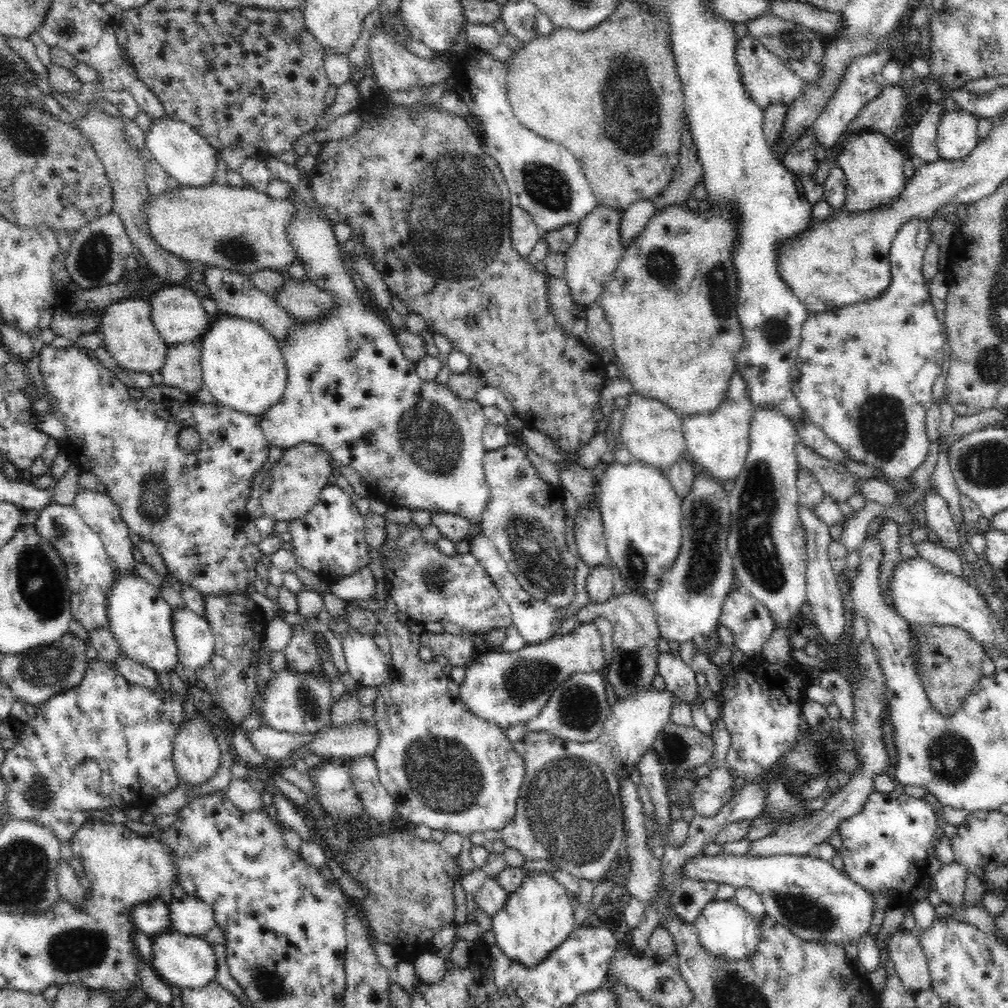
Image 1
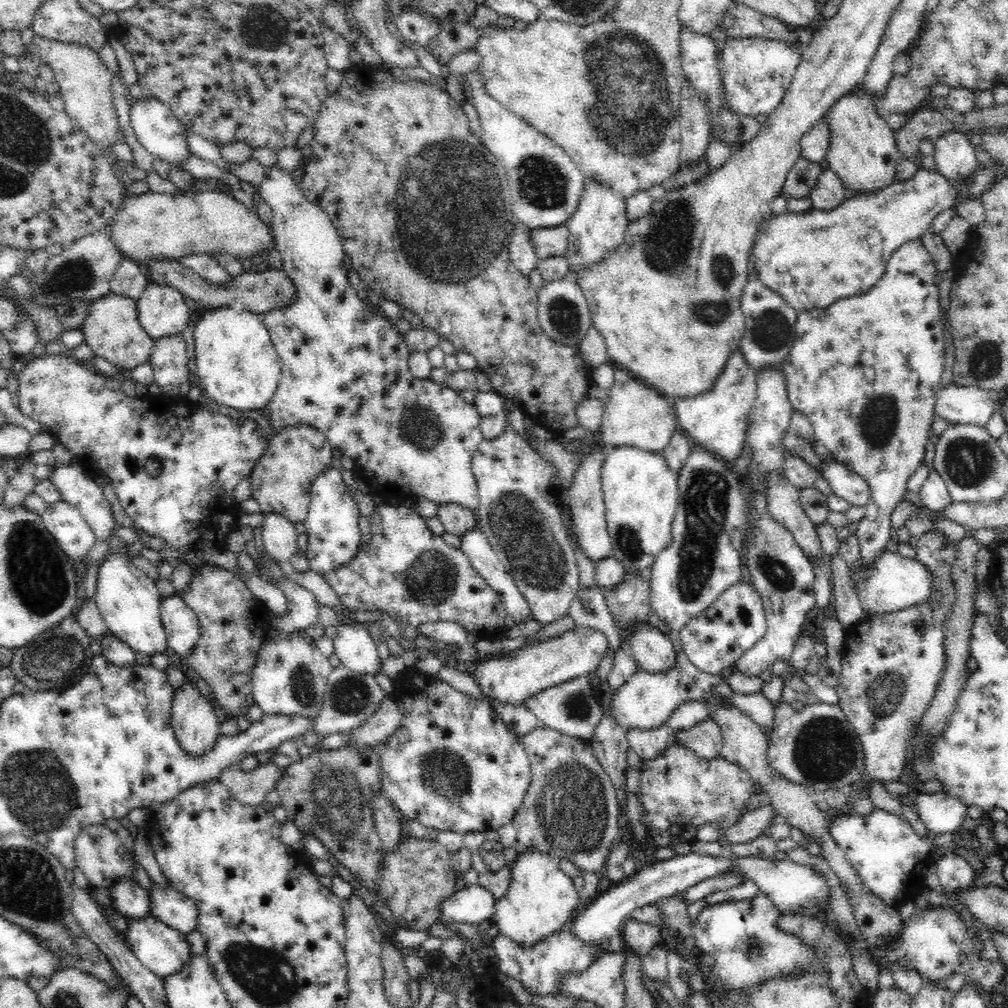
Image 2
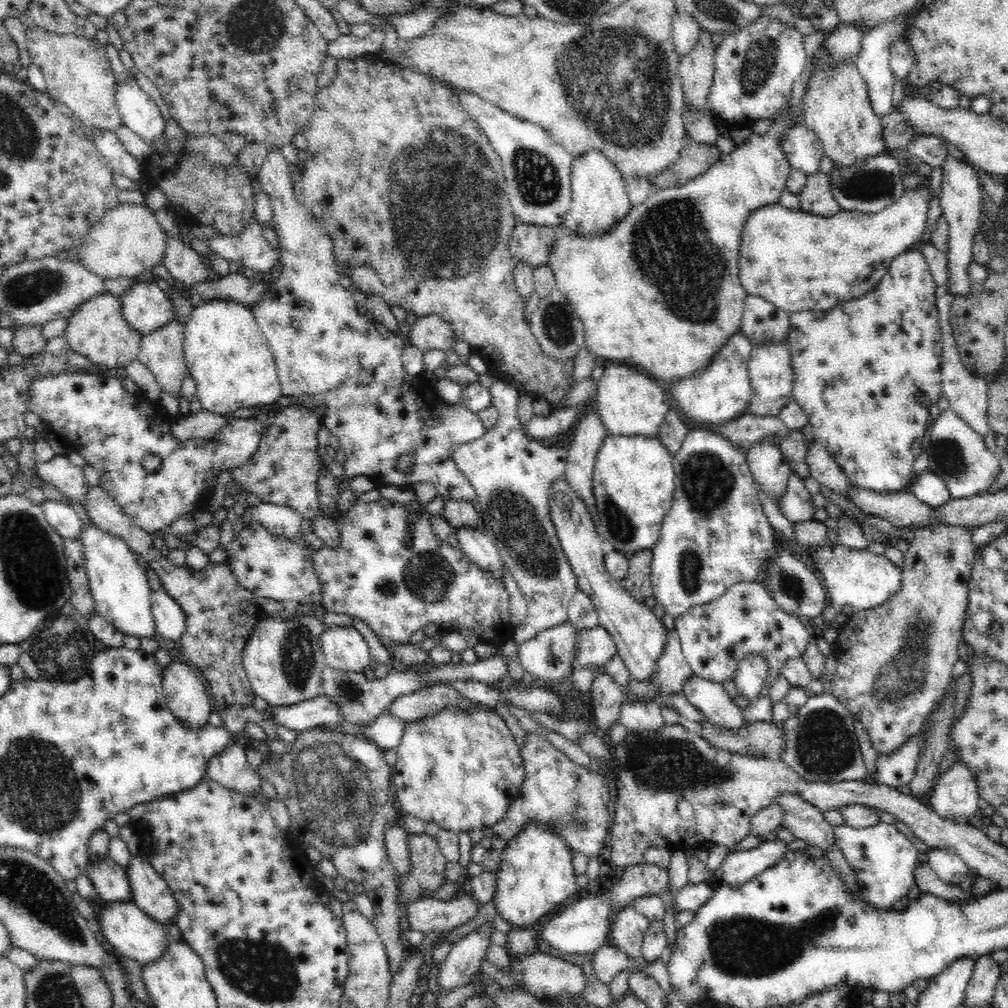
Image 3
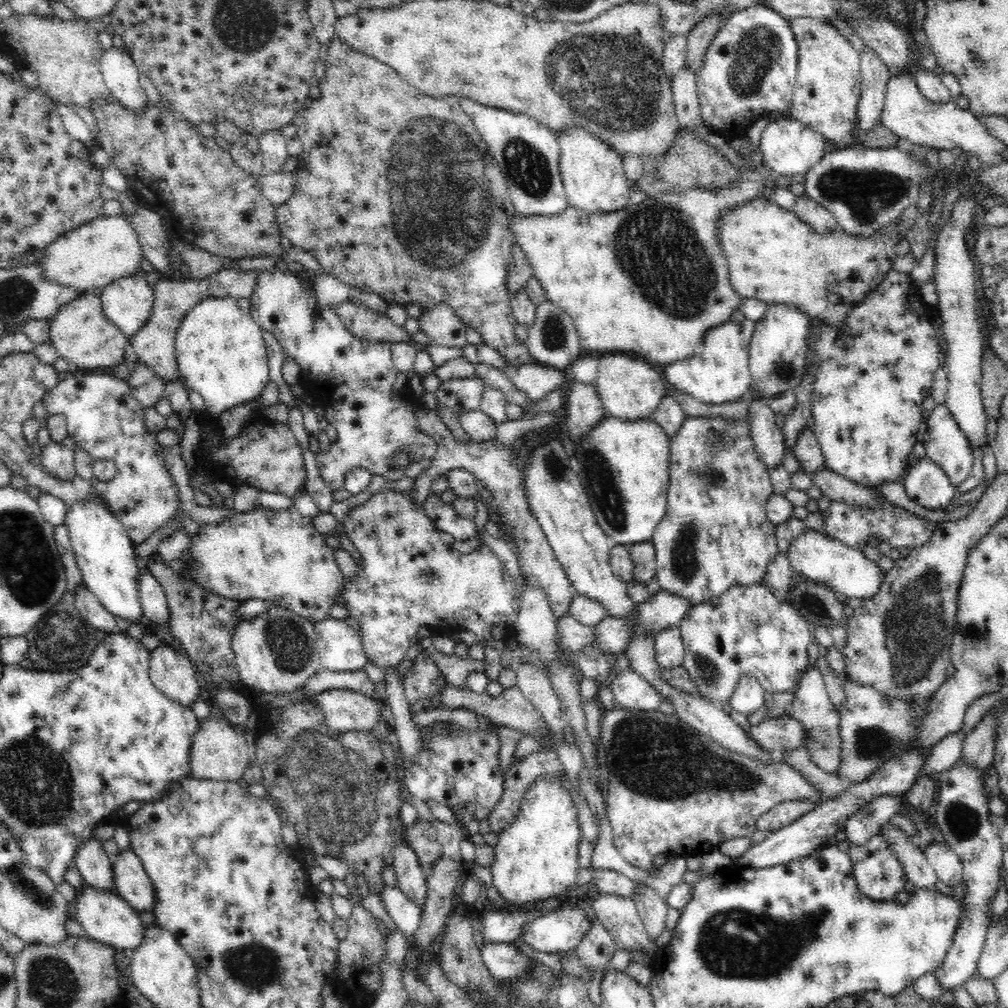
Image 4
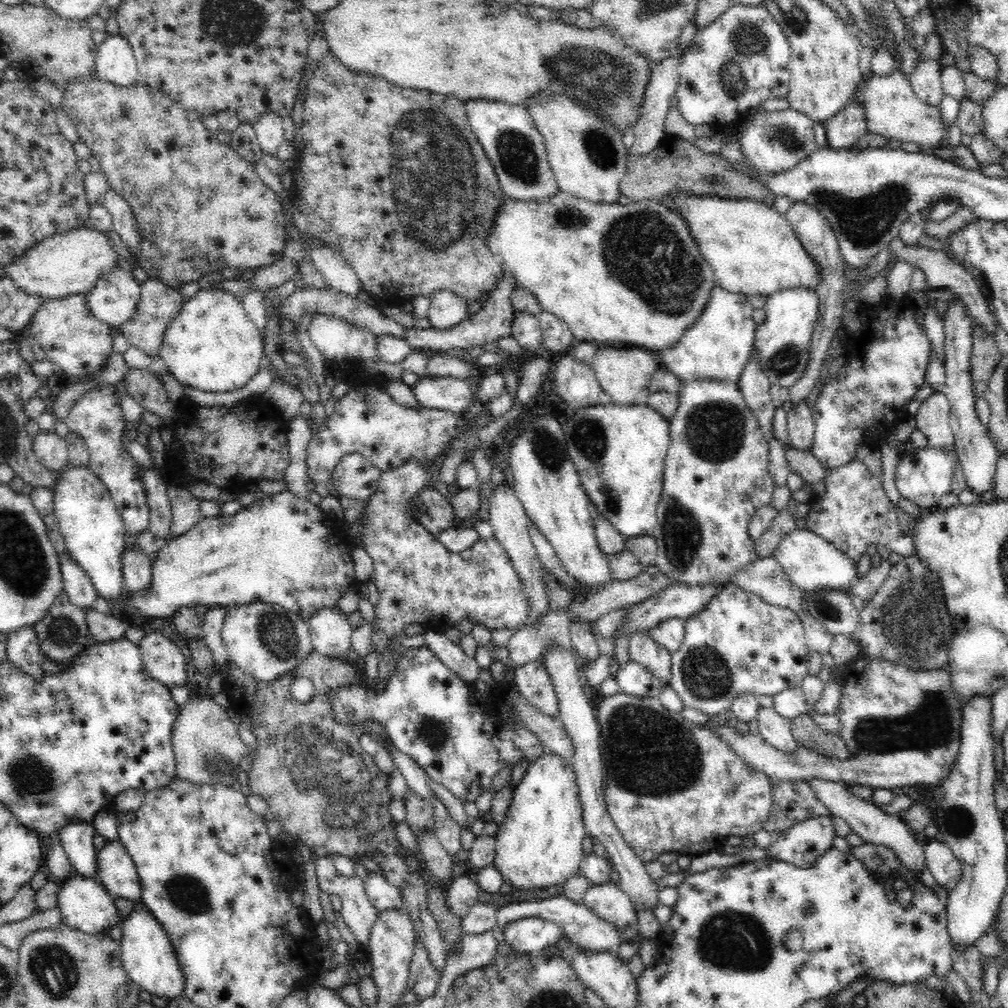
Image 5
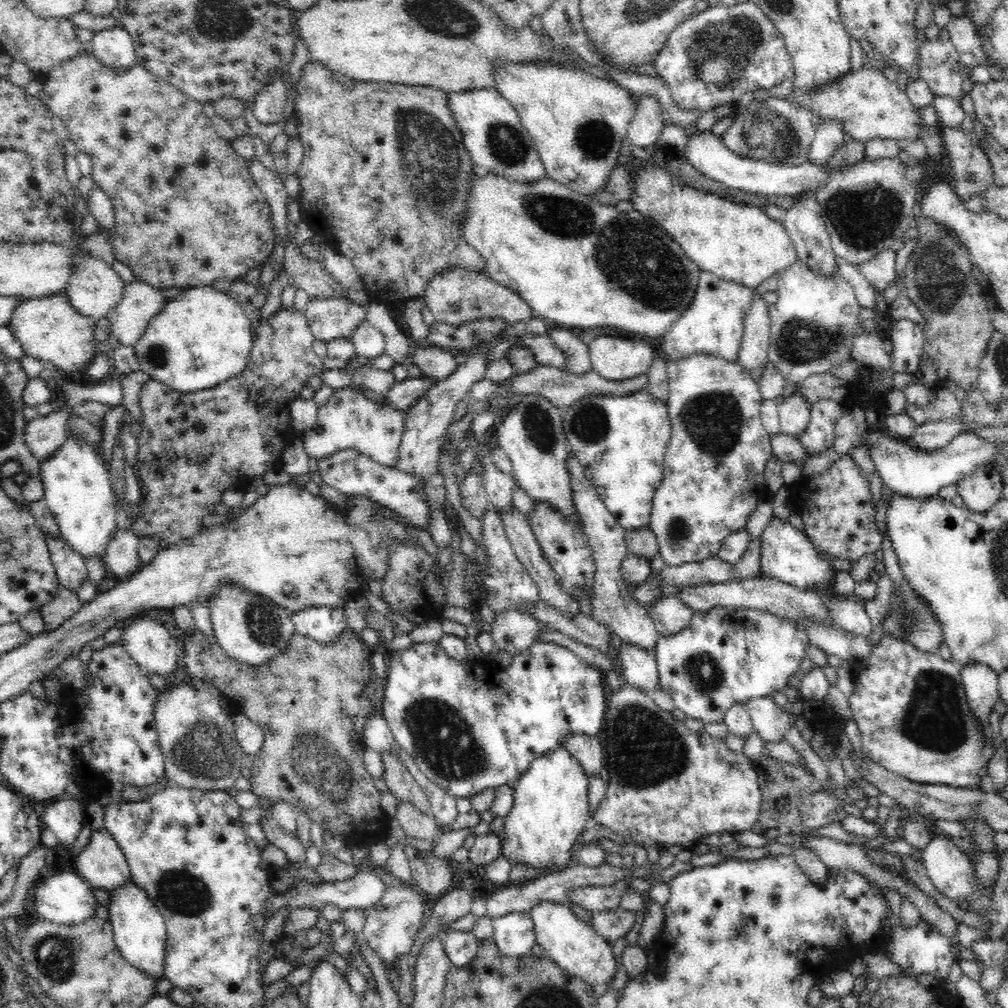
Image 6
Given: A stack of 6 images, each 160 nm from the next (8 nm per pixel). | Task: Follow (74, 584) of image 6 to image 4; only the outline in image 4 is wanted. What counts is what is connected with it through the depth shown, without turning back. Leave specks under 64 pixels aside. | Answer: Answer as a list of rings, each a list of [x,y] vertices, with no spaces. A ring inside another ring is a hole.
[[[83,584],[76,587],[73,592],[75,607],[80,612],[83,620],[90,622],[90,625],[96,627],[106,634],[118,633],[120,632],[116,621],[114,620],[114,615],[102,606],[102,603],[98,601],[96,595],[91,593]]]

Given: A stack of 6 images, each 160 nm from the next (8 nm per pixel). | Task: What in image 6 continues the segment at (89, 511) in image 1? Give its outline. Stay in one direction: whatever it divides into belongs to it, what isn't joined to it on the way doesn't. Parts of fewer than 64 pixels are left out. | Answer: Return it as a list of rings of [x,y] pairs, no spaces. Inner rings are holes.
[[[66,407],[52,411],[46,416],[36,416],[25,426],[25,440],[30,453],[38,460],[48,460],[65,444],[67,437],[66,420],[74,412]]]

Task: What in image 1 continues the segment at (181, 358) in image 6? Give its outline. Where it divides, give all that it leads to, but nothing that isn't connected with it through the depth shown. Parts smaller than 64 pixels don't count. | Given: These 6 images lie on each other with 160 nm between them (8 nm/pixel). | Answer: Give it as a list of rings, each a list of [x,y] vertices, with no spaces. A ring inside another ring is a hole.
[[[217,315],[198,341],[203,385],[216,402],[244,414],[260,416],[282,398],[287,383],[287,368],[279,343],[259,322]]]

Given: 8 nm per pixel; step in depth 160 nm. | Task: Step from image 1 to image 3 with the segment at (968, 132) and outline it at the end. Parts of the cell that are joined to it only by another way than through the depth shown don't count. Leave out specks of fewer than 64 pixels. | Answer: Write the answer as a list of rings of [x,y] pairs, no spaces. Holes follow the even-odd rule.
[[[948,154],[943,169],[942,188],[940,188],[939,206],[942,216],[948,223],[948,283],[947,287],[950,294],[955,298],[958,296],[968,296],[972,288],[972,278],[968,274],[968,266],[972,264],[972,248],[974,248],[974,238],[979,230],[985,230],[984,213],[980,209],[982,197],[980,197],[980,187],[978,185],[978,175],[974,171],[974,164],[966,163],[962,159],[954,159]]]

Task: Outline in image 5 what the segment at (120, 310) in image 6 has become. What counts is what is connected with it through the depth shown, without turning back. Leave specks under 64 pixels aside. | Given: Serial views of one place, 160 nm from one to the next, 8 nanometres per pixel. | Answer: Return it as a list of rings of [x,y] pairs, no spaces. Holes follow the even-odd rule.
[[[147,279],[140,283],[139,299],[134,309],[134,314],[124,323],[119,331],[124,335],[129,345],[144,350],[144,353],[159,357],[163,332],[165,328],[174,320],[186,298],[180,295],[178,288],[170,288],[158,279]]]

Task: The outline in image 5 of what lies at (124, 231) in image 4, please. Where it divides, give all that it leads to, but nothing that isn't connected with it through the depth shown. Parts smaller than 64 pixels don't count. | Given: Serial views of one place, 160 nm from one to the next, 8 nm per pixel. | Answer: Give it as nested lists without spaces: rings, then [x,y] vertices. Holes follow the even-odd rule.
[[[87,227],[50,236],[35,244],[11,263],[2,266],[2,276],[7,276],[20,290],[44,299],[63,299],[84,295],[94,288],[103,272],[118,266],[118,253],[110,245],[108,232]]]

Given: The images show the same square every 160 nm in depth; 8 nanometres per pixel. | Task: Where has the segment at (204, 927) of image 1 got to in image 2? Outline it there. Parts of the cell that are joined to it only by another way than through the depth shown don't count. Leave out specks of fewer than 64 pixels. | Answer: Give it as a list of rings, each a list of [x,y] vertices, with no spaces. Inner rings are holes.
[[[151,881],[147,891],[152,917],[184,935],[196,931],[199,920],[197,903],[170,885],[161,886]]]

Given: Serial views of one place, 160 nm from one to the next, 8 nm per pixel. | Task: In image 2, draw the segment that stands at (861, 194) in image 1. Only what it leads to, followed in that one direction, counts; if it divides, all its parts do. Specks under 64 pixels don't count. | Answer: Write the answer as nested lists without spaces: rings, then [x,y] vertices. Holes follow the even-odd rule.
[[[856,87],[842,96],[823,114],[830,131],[830,146],[825,159],[829,169],[842,179],[849,195],[870,194],[896,182],[896,165],[902,158],[895,134],[884,118],[878,115],[873,98]]]

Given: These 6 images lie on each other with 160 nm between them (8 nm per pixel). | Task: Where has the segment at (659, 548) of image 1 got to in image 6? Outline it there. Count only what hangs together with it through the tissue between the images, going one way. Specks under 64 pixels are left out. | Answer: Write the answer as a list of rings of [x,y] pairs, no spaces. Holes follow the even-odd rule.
[[[646,388],[626,396],[586,395],[571,404],[563,415],[564,432],[573,454],[582,464],[590,485],[611,516],[625,529],[646,527],[649,522],[655,492],[663,482],[664,458],[670,443],[671,424],[666,403],[655,399]]]

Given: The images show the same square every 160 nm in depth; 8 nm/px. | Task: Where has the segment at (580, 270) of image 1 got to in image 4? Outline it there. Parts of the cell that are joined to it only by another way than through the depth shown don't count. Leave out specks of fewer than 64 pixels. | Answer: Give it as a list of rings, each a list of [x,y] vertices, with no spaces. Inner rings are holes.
[[[572,125],[555,132],[560,145],[559,173],[563,180],[568,204],[585,213],[619,211],[629,203],[631,188],[623,169],[619,152],[590,134],[586,129]]]

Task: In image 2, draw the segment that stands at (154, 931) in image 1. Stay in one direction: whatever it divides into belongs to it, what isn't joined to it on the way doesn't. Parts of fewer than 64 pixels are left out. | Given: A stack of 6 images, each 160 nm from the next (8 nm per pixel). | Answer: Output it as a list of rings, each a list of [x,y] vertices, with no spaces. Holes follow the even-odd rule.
[[[128,879],[114,881],[107,893],[111,899],[112,908],[128,921],[152,916],[148,891],[136,881]]]

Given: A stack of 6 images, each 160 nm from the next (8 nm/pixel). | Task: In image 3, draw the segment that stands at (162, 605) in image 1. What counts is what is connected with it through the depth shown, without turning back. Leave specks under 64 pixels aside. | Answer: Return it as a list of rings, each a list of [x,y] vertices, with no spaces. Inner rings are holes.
[[[94,523],[83,524],[79,541],[84,549],[89,589],[95,600],[95,611],[114,624],[126,636],[155,638],[155,620],[151,611],[150,593],[146,572],[136,560],[138,555],[122,538],[111,535]]]

